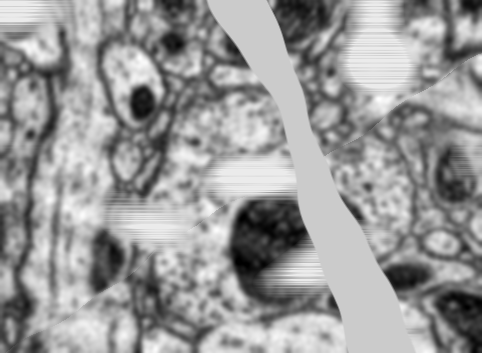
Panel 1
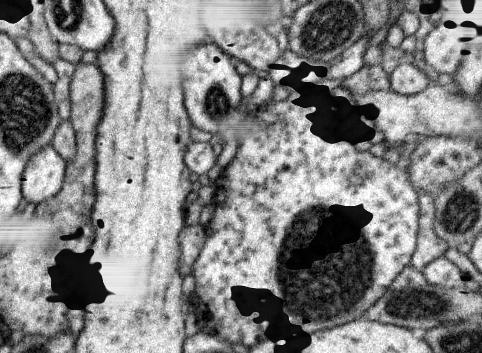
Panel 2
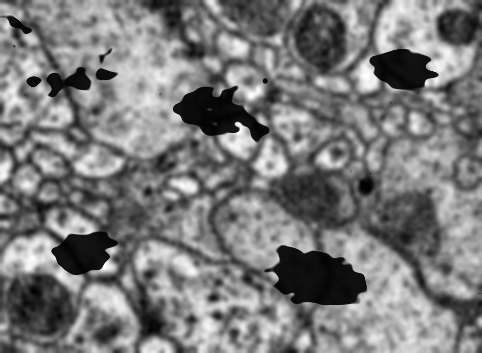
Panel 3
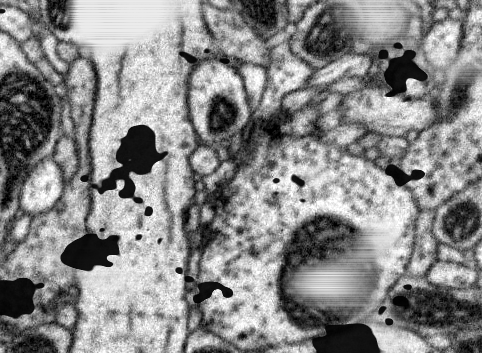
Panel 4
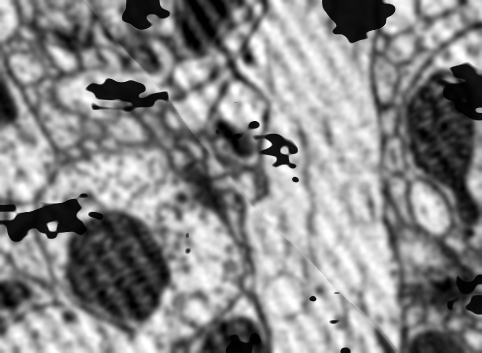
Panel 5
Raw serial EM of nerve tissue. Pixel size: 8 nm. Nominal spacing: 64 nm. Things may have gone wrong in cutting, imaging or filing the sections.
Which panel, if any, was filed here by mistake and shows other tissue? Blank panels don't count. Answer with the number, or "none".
3

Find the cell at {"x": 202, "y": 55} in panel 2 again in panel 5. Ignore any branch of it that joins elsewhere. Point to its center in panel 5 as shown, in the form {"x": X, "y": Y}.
{"x": 238, "y": 121}

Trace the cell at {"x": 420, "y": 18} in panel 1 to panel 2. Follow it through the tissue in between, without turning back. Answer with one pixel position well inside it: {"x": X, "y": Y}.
{"x": 444, "y": 46}

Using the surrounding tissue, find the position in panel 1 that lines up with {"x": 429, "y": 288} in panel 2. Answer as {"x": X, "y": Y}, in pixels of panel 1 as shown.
{"x": 434, "y": 260}

